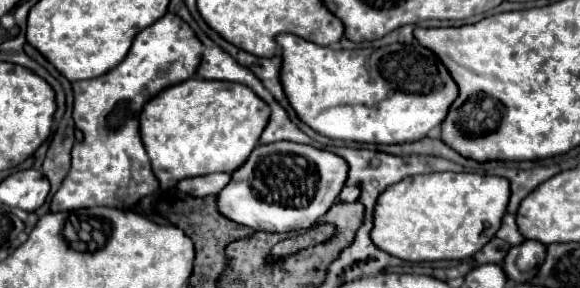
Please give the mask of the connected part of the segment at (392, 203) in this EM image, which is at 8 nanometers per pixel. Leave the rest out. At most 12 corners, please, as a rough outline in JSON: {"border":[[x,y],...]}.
{"border":[[405,177],[371,241],[405,261],[467,259],[497,233],[503,177]]}

